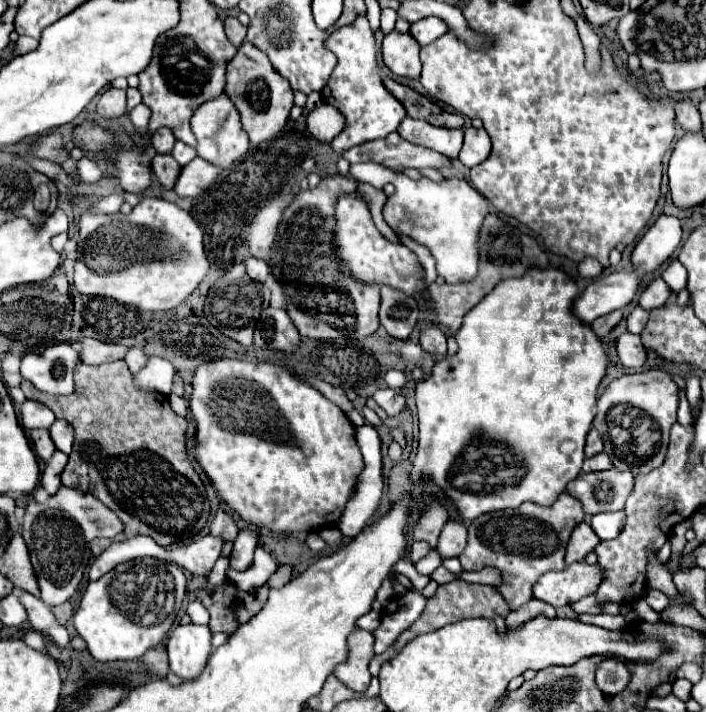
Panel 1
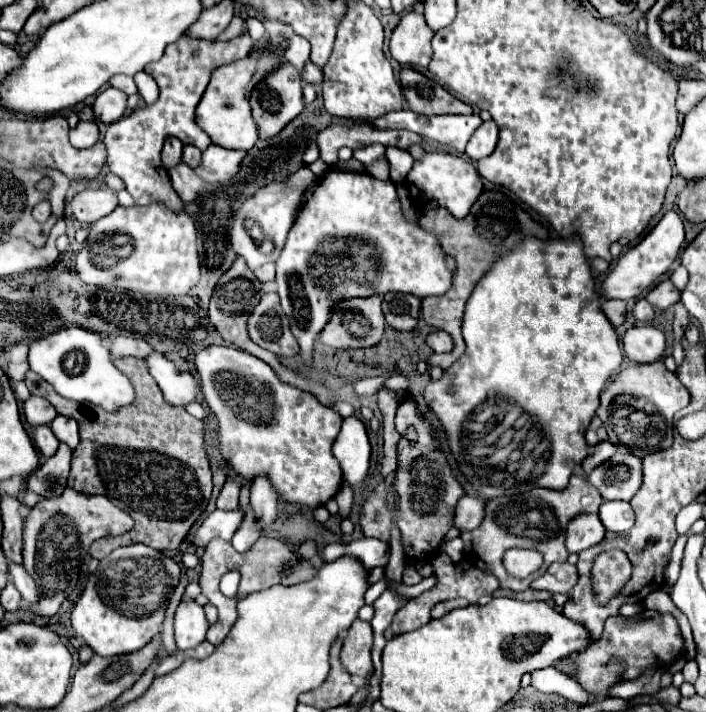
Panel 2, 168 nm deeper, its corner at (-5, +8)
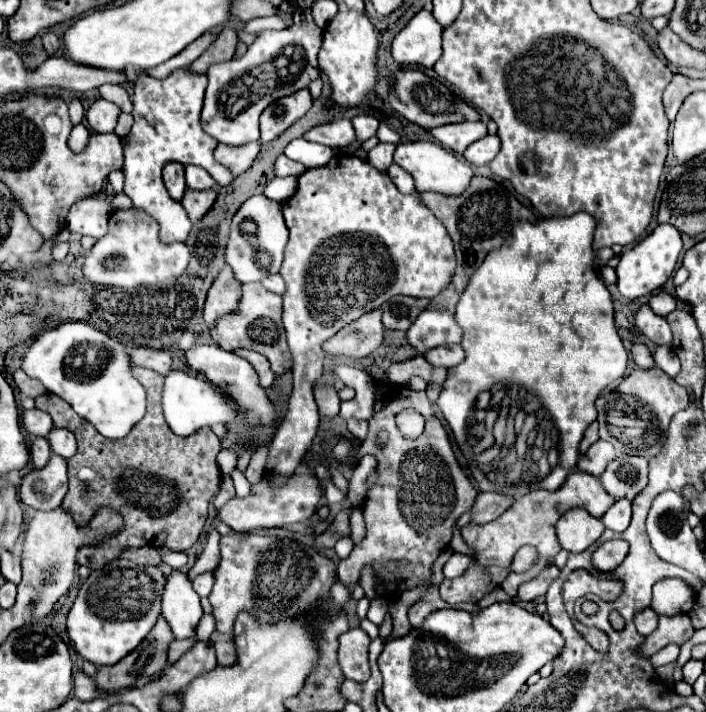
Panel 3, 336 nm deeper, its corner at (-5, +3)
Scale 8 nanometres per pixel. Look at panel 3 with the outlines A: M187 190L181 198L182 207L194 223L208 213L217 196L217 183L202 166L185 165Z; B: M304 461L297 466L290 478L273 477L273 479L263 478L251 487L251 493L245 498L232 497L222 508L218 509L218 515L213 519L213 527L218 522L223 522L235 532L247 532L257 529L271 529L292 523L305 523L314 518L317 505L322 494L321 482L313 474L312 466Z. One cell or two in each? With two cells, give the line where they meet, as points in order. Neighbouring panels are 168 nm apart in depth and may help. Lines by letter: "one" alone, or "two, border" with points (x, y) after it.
A: two, border (215, 187), (201, 189), (187, 189)
B: one

